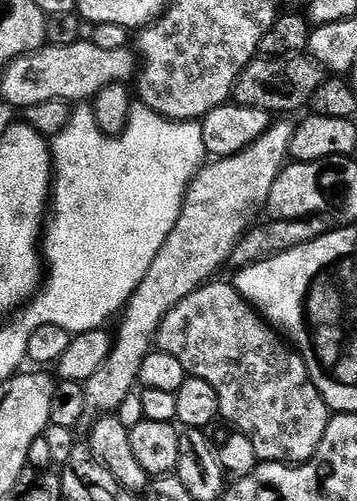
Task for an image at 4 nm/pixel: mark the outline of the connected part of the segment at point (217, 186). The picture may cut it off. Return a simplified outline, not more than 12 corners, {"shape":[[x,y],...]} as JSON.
{"shape":[[293,126],[189,181],[120,315],[90,411],[134,393],[167,312],[232,259],[268,207]]}

